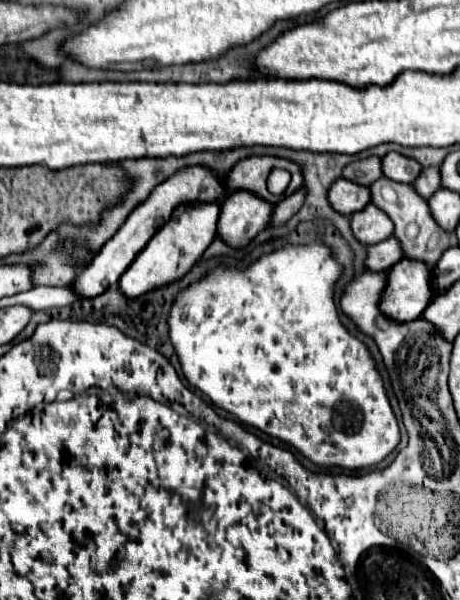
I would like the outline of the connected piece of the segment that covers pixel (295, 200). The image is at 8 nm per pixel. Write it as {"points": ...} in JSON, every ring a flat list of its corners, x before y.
{"points":[[302,187,302,189,298,189,298,191,294,191,292,195,288,195,286,199,282,199,282,201,278,203,274,215,272,215,270,225,282,225,282,223,286,223,286,221,302,207,304,197,306,197,306,189]]}

